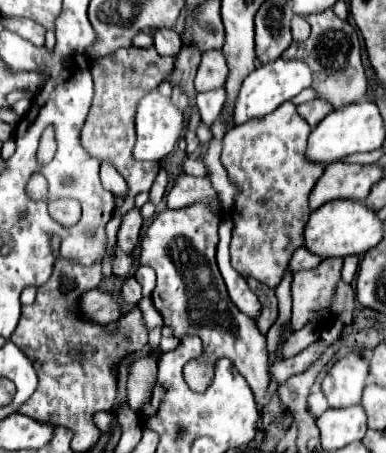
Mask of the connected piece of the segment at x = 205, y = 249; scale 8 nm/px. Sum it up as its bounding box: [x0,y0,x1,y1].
[140,206,270,404]

